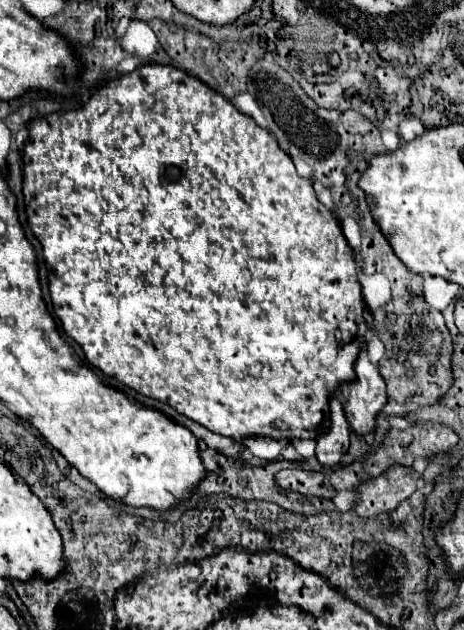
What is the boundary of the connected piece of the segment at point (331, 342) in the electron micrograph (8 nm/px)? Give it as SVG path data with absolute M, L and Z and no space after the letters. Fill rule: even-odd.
M140 64L136 70L108 80L78 110L32 120L28 134L22 156L22 164L26 164L22 182L26 220L44 250L54 312L62 320L64 332L82 346L88 362L136 392L170 404L216 434L234 440L256 434L276 440L314 438L328 414L328 396L354 376L354 362L368 324L354 254L340 224L316 198L312 180L298 176L292 158L278 148L270 132L184 70L172 64Z

